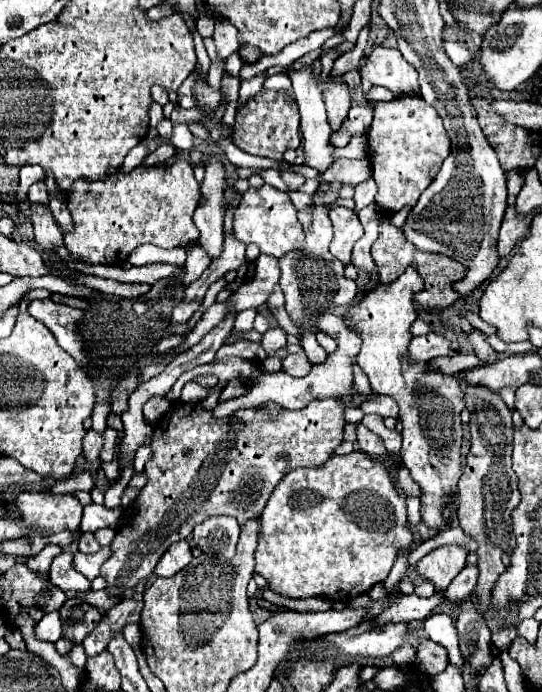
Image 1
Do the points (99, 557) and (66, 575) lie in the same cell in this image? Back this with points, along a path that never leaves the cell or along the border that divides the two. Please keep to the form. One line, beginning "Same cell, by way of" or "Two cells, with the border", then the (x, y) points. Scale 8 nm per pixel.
Two cells, with the border (74, 554), (73, 565), (75, 566), (75, 569), (80, 574), (83, 574), (88, 580), (91, 581)

